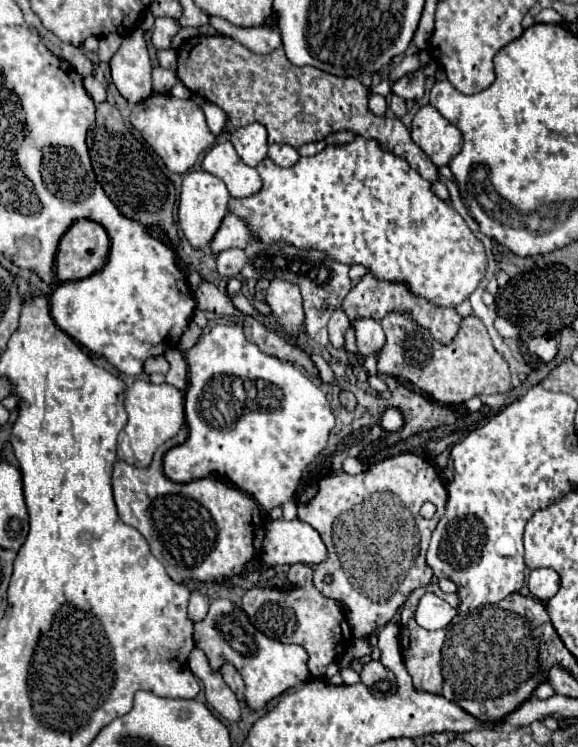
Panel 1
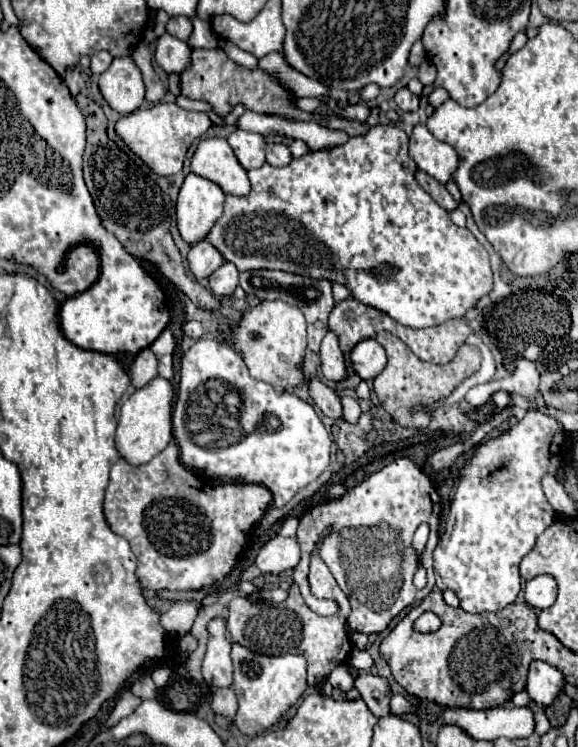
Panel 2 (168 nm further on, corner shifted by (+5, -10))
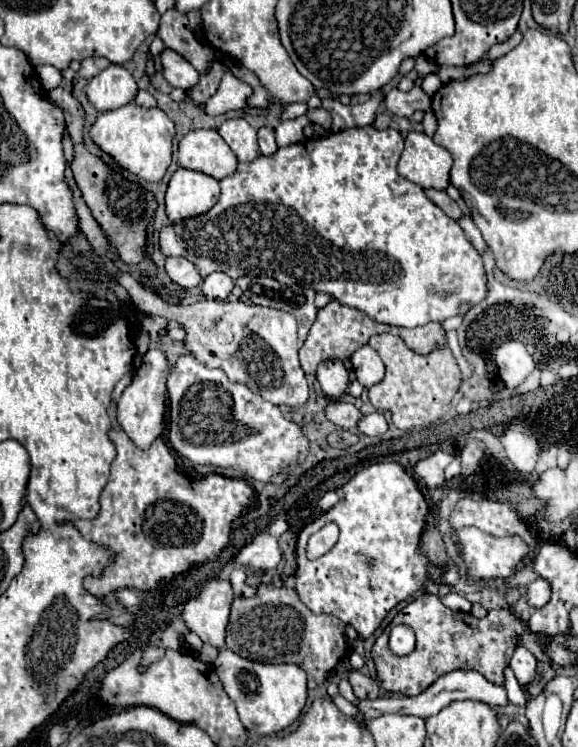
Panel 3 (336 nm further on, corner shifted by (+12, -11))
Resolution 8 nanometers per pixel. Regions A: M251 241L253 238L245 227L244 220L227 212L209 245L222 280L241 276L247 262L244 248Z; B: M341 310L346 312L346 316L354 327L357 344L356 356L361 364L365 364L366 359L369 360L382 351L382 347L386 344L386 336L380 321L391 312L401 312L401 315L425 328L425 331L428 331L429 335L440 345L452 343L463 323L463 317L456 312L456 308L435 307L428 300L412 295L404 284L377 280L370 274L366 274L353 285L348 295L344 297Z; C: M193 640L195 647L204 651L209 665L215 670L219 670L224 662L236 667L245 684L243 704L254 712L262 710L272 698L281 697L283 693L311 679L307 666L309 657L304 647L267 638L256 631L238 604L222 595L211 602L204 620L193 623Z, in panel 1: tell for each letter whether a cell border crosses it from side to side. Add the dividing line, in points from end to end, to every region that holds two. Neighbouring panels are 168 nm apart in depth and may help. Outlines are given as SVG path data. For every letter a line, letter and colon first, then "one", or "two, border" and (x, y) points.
A: two, border (243, 249), (240, 247), (230, 247), (214, 255)
B: two, border (379, 321), (372, 318), (358, 318), (352, 324)
C: one

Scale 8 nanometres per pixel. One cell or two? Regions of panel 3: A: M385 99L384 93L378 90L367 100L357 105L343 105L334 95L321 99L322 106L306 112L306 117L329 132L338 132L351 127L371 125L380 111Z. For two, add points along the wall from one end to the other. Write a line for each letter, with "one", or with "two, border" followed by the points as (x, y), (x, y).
A: two, border (321, 107), (332, 119), (331, 131)

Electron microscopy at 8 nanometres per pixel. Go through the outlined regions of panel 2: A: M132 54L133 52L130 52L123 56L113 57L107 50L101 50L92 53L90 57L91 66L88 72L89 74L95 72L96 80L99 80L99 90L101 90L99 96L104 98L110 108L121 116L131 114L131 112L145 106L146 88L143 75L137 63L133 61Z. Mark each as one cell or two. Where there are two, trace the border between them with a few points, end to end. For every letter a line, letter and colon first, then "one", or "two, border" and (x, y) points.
A: two, border (113, 57), (108, 66), (96, 77)

